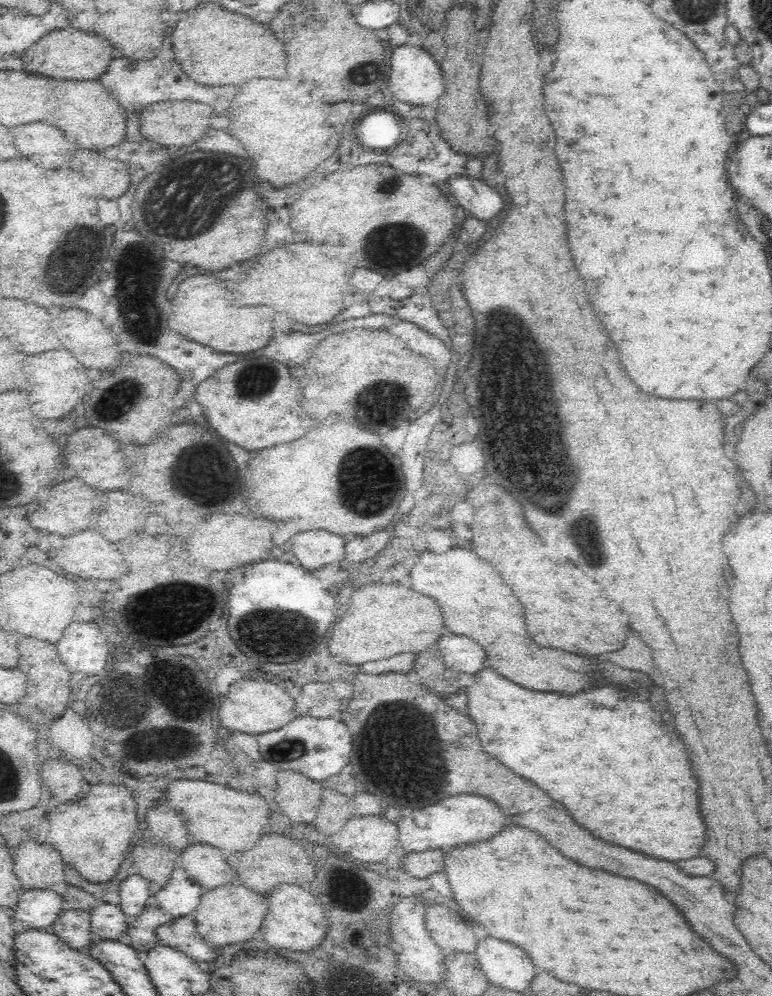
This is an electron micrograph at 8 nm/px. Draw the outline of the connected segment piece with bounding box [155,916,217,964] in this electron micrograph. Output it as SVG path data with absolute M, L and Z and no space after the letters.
M184 916L169 925L159 926L155 933L164 945L182 952L195 962L210 964L217 958L215 948L197 933L195 919L192 916Z

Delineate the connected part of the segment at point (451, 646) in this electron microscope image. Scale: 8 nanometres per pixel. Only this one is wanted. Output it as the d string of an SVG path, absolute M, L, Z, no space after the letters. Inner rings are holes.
M454 634L442 636L438 646L446 664L452 668L458 668L459 673L475 674L483 666L486 658L482 647L466 636L454 636Z

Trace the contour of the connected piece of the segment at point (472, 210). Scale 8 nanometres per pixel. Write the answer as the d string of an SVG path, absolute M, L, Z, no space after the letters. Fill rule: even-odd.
M456 174L444 182L450 193L468 216L474 216L484 222L494 218L502 210L502 198L481 179Z

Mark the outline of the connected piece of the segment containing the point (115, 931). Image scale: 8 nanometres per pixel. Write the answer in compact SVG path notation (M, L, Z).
M101 904L90 913L91 932L95 939L118 941L127 931L131 919L124 915L119 906Z

